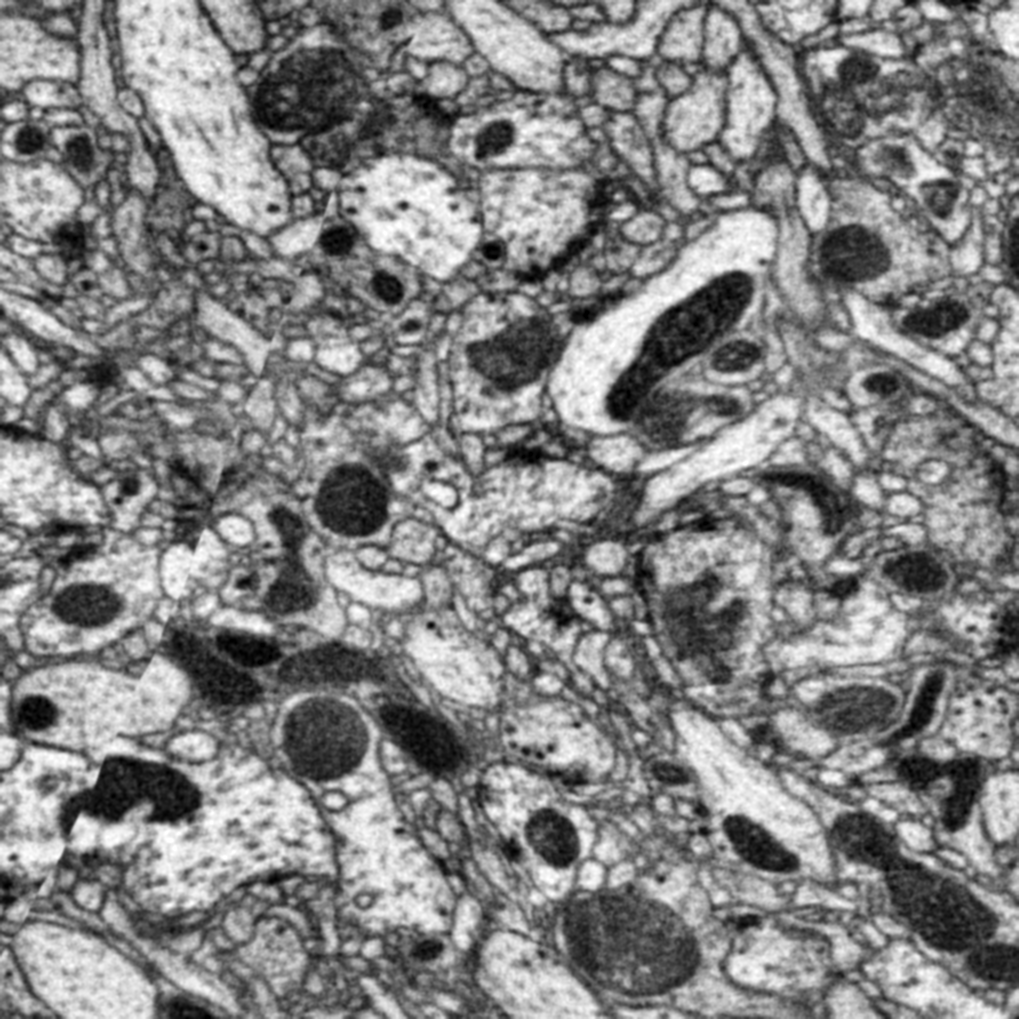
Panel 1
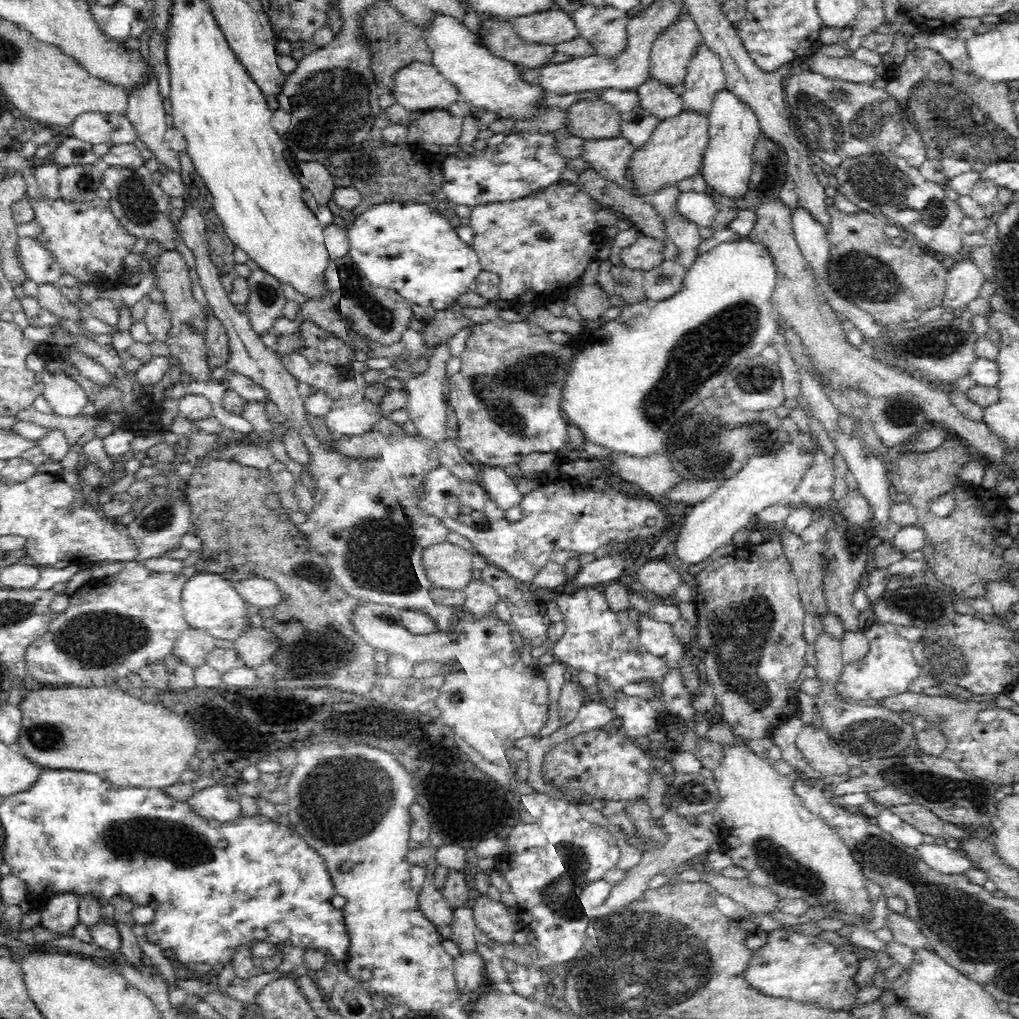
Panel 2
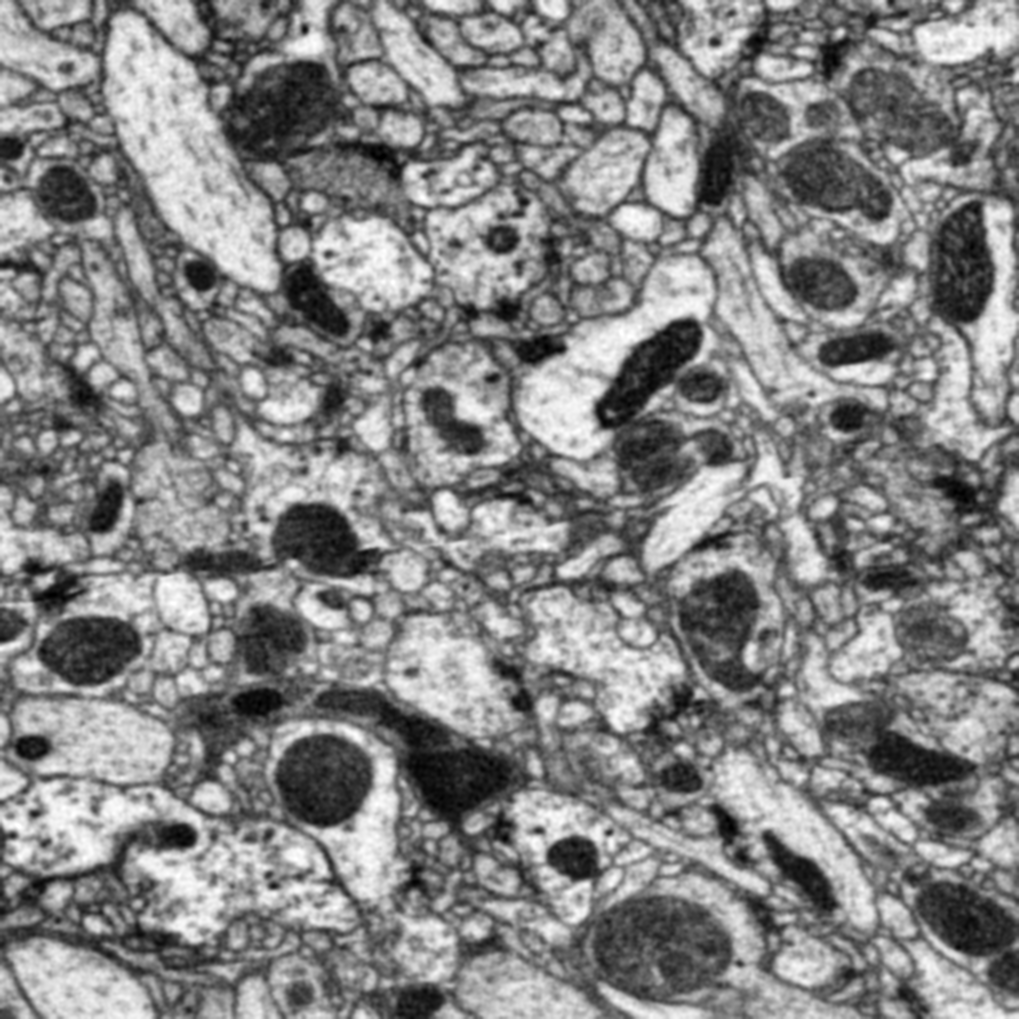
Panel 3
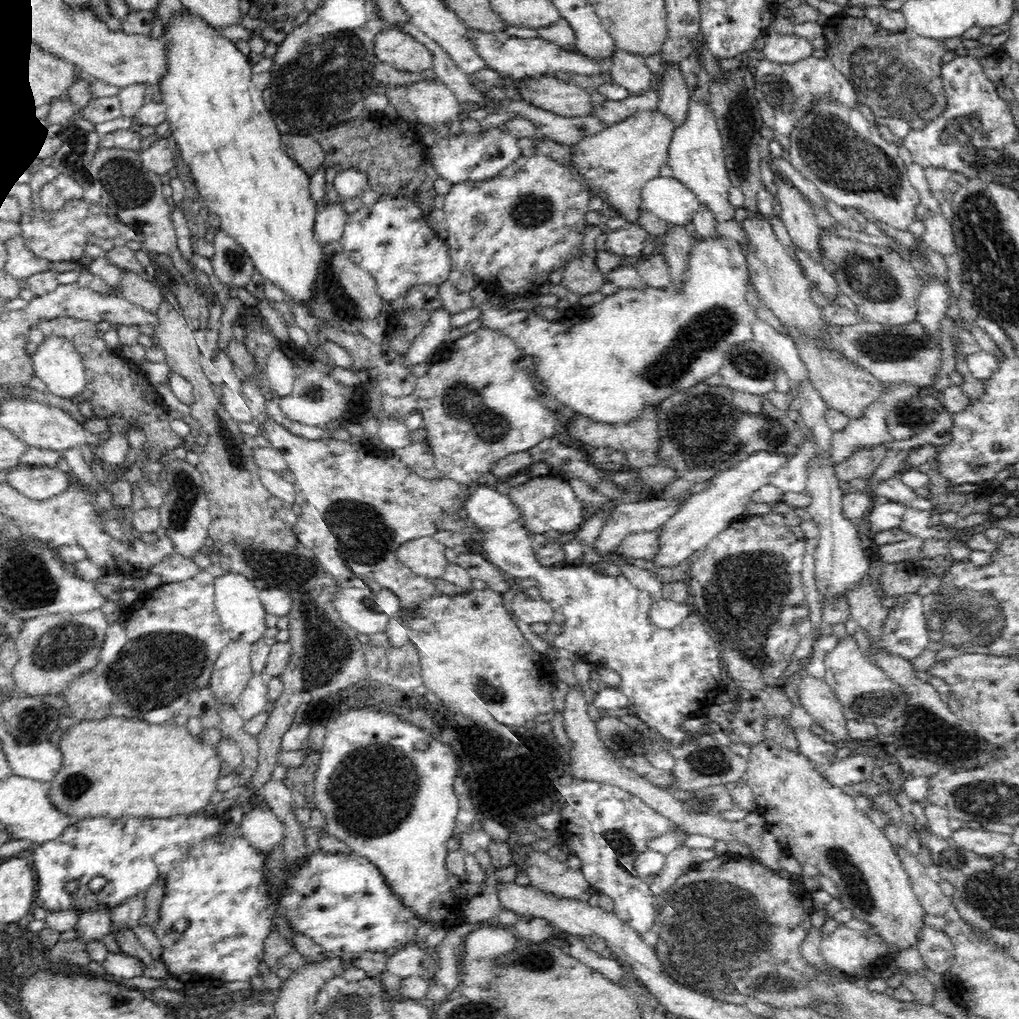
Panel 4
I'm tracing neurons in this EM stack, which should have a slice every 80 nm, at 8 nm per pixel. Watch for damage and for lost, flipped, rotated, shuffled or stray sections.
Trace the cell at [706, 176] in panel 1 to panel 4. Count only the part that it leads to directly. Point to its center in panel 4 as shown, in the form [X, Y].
[668, 199]

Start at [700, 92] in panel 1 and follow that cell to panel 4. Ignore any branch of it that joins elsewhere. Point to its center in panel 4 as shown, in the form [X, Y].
[616, 164]

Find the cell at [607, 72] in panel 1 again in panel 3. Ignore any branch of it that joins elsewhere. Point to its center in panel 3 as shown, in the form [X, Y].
[526, 126]

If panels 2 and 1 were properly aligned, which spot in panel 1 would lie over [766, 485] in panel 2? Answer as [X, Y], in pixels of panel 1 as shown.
[728, 458]

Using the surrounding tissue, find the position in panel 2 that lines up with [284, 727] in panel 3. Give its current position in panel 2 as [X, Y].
[313, 742]

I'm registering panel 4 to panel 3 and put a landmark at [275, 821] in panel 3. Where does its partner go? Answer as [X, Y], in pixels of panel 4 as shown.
[322, 841]

